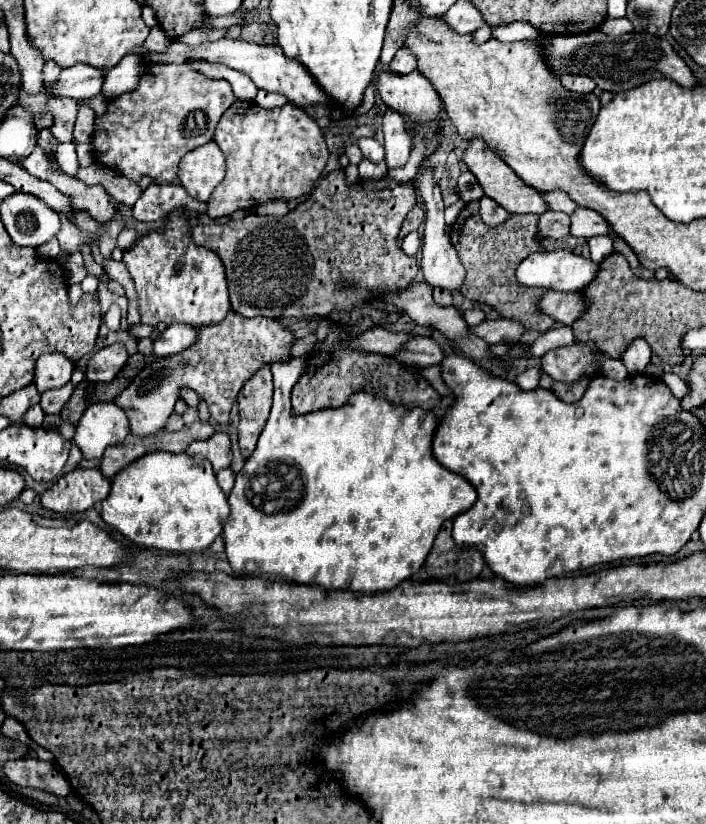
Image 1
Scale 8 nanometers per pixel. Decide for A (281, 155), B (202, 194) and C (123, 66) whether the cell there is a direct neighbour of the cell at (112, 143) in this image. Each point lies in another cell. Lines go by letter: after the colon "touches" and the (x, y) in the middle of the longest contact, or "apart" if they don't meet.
A: touches (221, 118)
B: touches (185, 154)
C: touches (133, 88)

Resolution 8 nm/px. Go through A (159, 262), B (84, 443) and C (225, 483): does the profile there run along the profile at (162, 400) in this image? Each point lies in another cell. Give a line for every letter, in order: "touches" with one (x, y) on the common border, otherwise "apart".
A: touches (215, 323)
B: touches (125, 414)
C: apart

